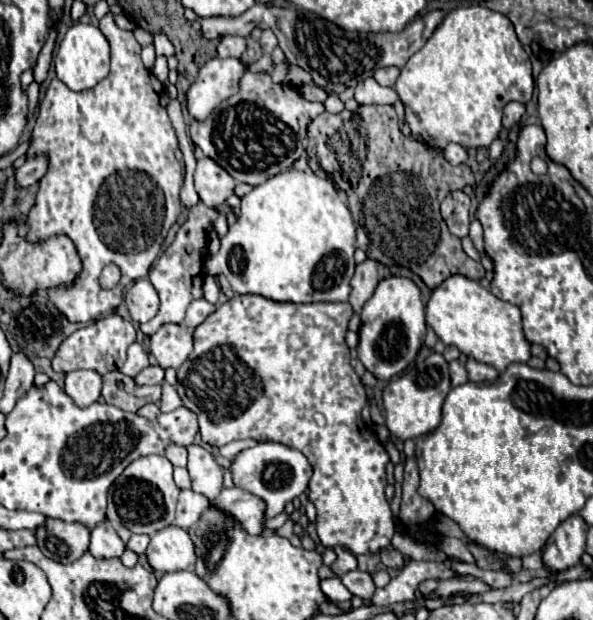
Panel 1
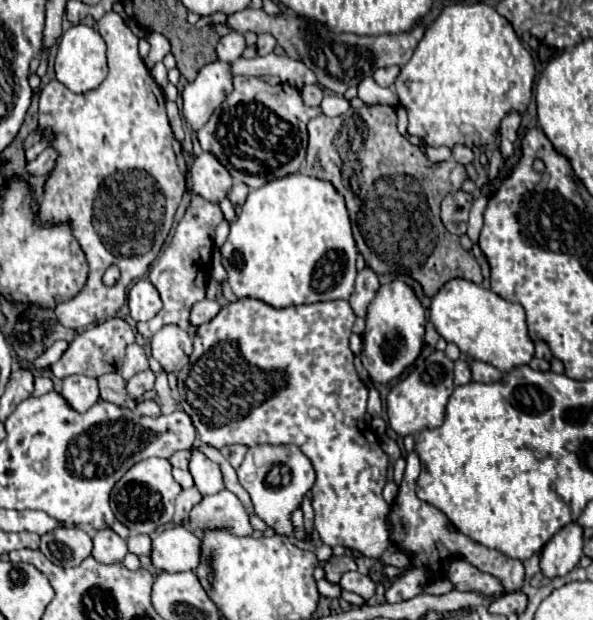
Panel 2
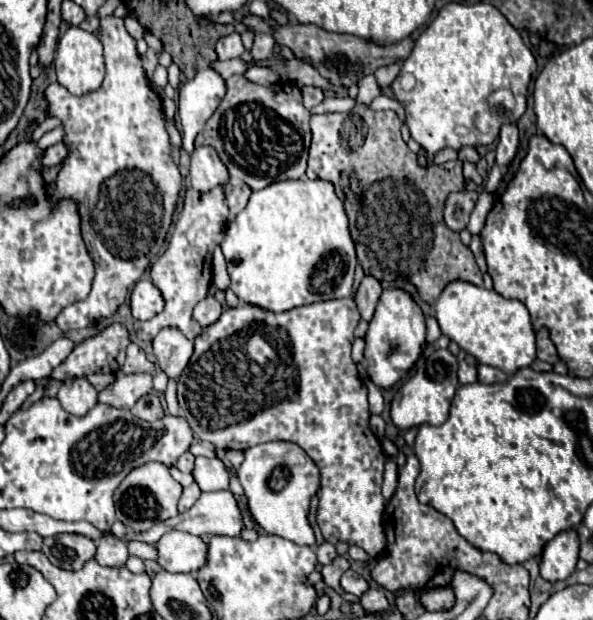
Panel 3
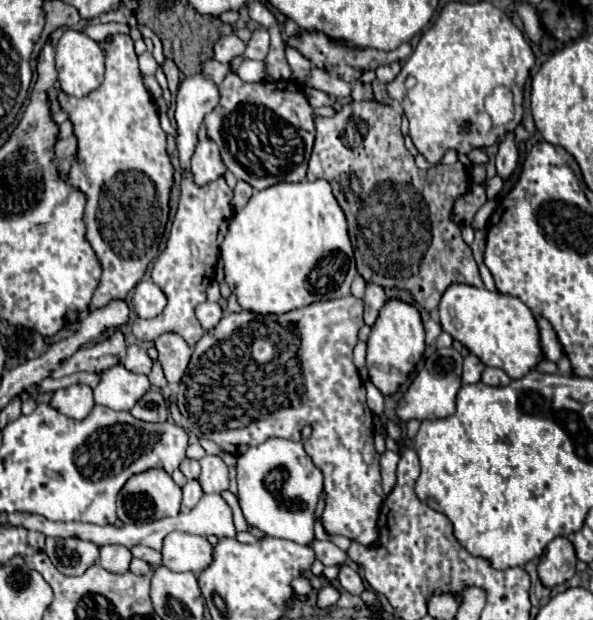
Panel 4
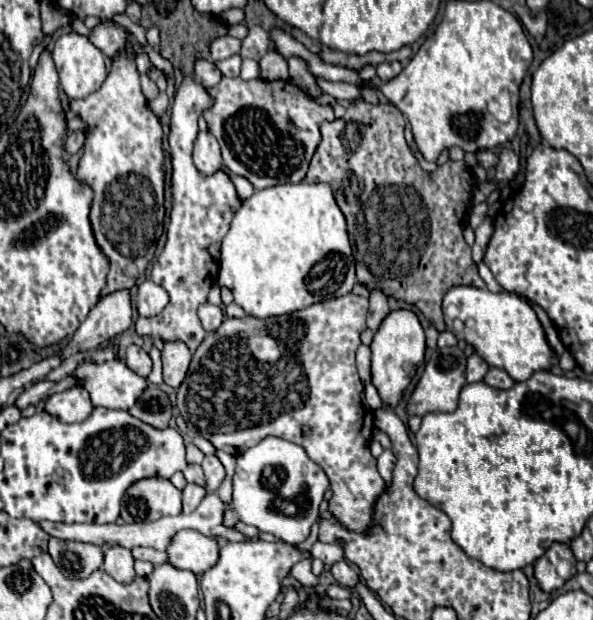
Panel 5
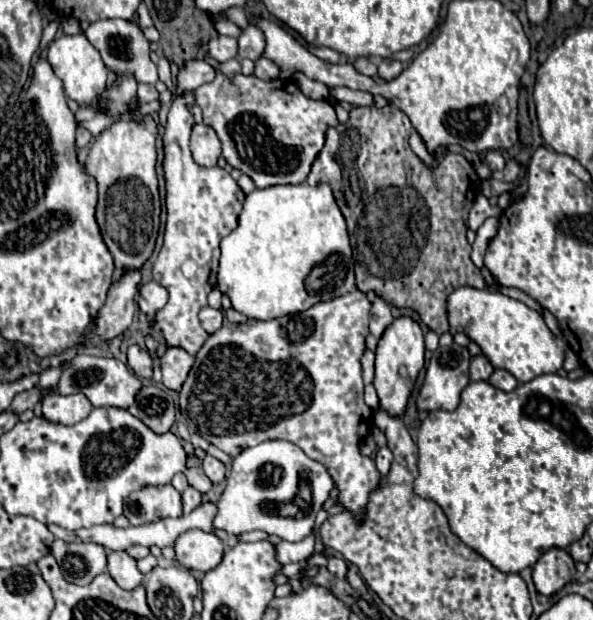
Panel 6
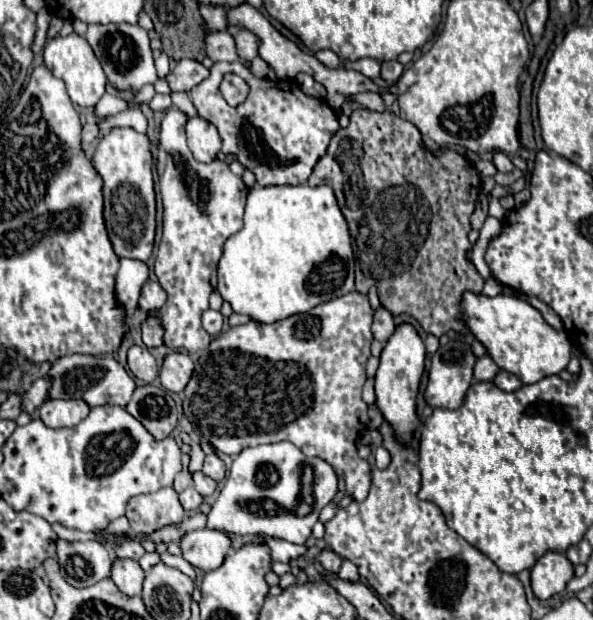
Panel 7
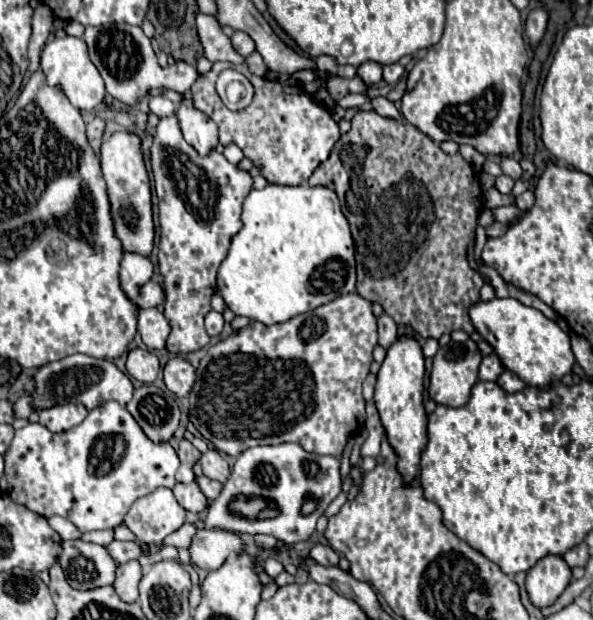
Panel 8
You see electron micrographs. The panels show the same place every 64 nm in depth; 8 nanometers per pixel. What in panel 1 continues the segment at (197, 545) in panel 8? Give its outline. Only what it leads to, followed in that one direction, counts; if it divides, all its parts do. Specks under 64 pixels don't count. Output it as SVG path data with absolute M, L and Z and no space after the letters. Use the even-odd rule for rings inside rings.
M168 526L156 532L146 548L146 560L154 572L178 572L192 570L196 562L194 544L186 530Z

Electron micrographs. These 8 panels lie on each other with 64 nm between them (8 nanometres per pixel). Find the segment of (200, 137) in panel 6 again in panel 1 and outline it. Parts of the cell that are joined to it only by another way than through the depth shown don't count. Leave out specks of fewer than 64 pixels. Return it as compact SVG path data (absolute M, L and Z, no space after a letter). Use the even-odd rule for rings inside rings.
M202 158L196 164L194 172L194 186L200 196L200 200L208 208L218 208L232 192L234 192L234 178L222 170L214 160Z

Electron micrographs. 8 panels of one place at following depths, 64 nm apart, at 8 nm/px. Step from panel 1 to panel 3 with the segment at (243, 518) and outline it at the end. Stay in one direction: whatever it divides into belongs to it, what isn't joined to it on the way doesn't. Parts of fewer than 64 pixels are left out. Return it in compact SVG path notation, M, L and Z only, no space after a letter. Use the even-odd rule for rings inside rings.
M220 490L220 492L208 492L208 494L202 494L198 498L198 502L184 514L178 514L176 518L170 518L170 520L164 520L164 522L156 522L148 532L142 532L142 534L136 534L136 532L128 532L124 538L126 540L142 540L142 542L148 542L152 546L156 546L156 542L160 540L162 534L170 532L170 530L184 530L184 532L192 532L192 534L198 534L202 536L204 532L214 536L214 534L224 534L224 536L240 536L244 528L244 520L242 520L242 512L240 512L240 506L234 498L234 494L230 490Z

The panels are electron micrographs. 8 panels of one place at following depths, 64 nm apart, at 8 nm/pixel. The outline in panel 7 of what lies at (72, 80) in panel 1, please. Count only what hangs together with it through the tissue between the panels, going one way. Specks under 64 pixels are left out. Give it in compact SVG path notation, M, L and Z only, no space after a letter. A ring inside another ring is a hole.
M78 34L52 38L44 48L44 64L56 78L64 80L70 100L82 108L96 106L96 102L106 90L106 76L104 70L100 68L100 60L96 60L96 54L92 52L88 40Z

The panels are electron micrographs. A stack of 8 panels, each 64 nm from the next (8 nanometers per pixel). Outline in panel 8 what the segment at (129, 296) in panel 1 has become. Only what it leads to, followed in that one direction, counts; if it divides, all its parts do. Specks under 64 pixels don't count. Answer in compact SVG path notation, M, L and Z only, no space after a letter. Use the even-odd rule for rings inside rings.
M150 280L140 288L140 296L136 298L136 306L138 308L156 308L162 306L164 302L164 290L158 282Z

